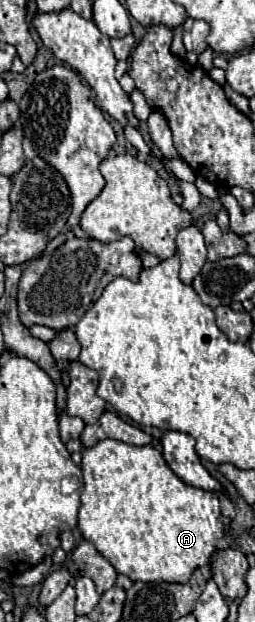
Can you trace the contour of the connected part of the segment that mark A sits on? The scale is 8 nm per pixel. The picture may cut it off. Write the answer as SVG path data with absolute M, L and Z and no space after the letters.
M105 439L99 441L95 447L89 447L83 451L83 479L85 479L85 491L81 493L81 509L79 509L79 531L87 541L93 541L93 545L97 547L97 551L111 561L111 565L117 569L117 573L127 575L131 581L145 581L145 583L187 583L189 577L193 575L195 569L211 563L213 553L217 551L217 541L223 537L223 523L221 523L221 505L219 505L219 497L213 491L205 491L193 485L187 485L185 481L181 481L165 463L163 455L159 449L145 445L145 447L135 447L135 445L127 445L123 441L117 439Z

